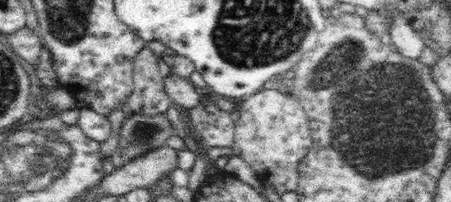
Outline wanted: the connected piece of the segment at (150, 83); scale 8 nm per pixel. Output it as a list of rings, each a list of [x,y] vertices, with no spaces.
[[[144,47],[133,61],[134,88],[127,98],[127,110],[146,116],[166,113],[174,102],[165,91],[165,79],[158,69],[158,59],[149,47]]]

